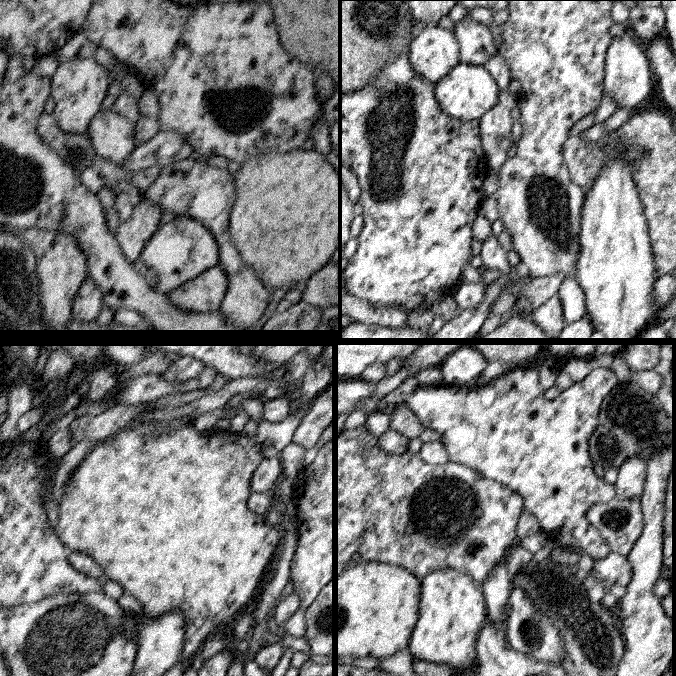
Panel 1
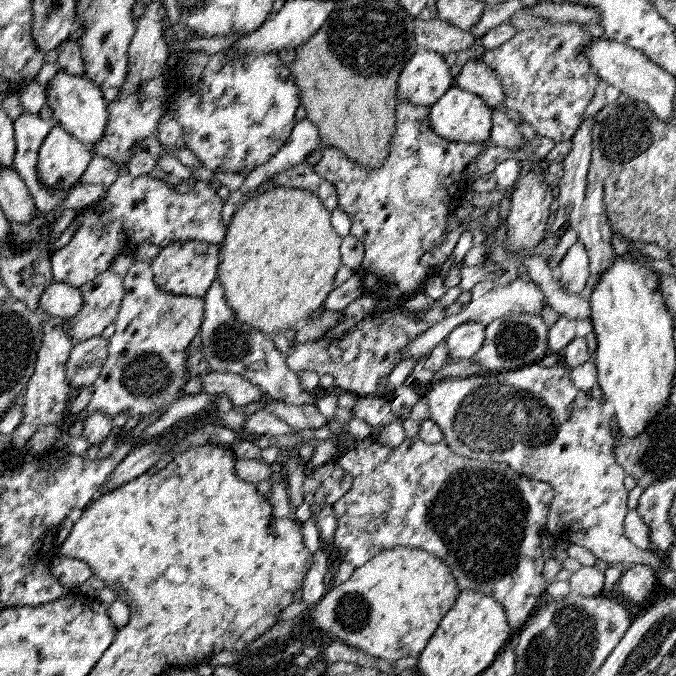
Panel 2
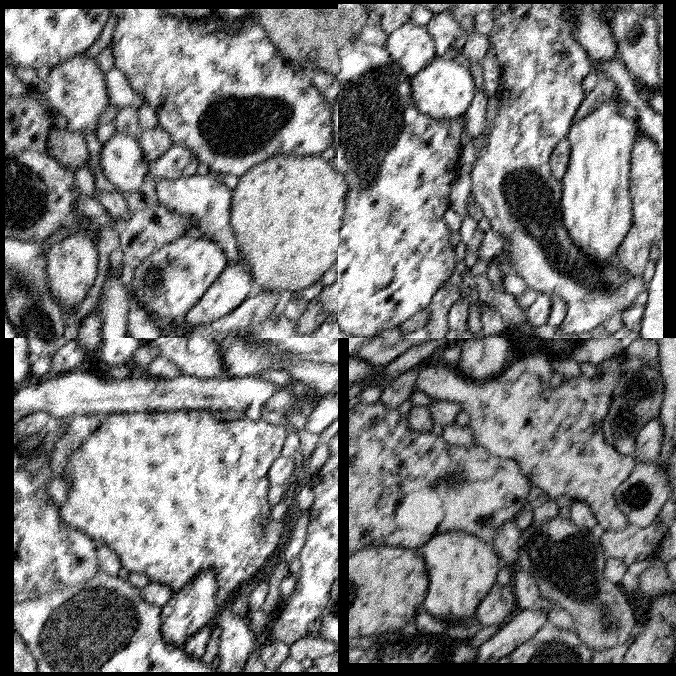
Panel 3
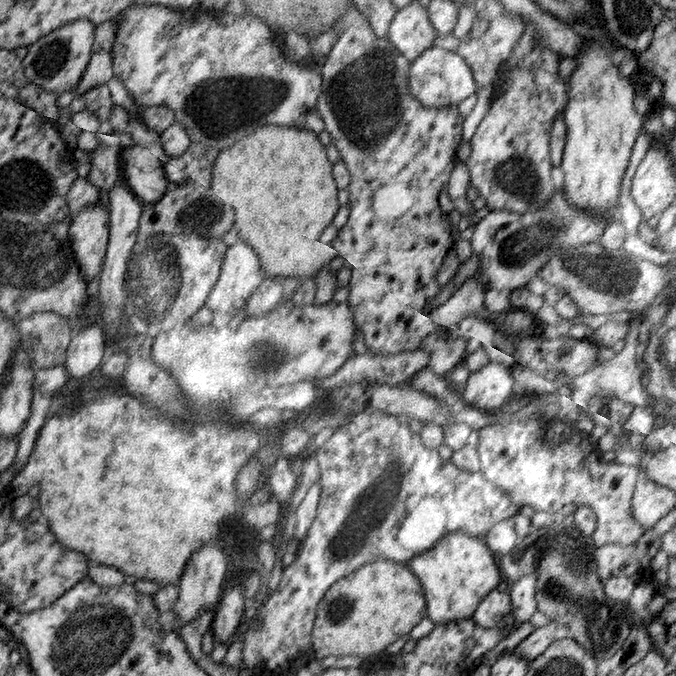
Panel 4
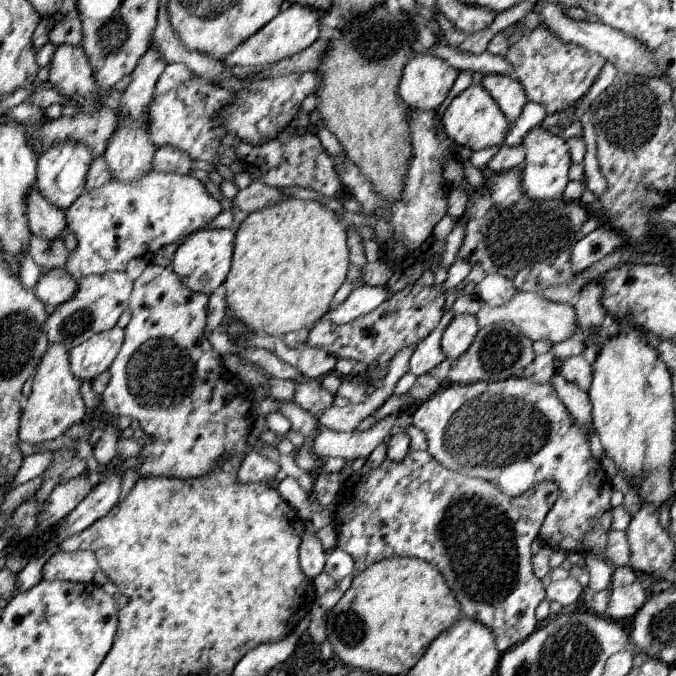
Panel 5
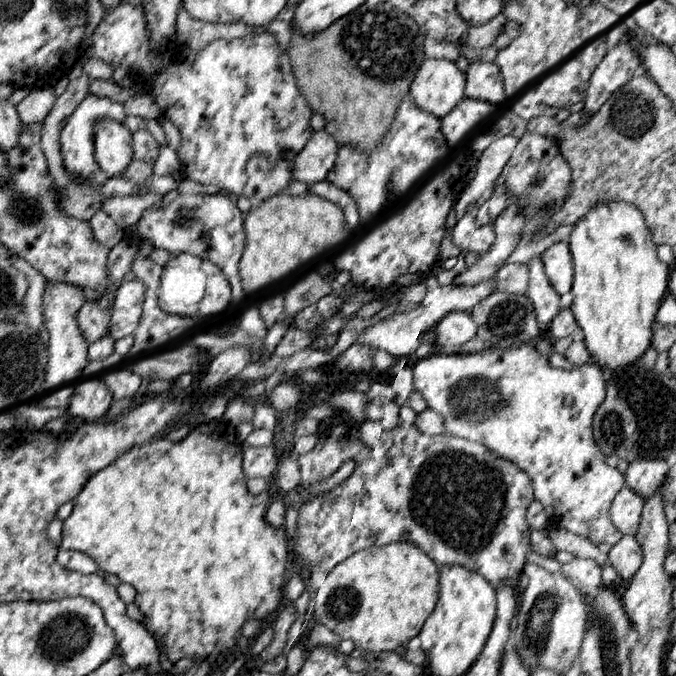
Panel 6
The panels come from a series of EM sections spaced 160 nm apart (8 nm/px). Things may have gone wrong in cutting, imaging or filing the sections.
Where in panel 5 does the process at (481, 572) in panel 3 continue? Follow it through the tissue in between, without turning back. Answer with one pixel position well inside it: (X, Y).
(463, 658)

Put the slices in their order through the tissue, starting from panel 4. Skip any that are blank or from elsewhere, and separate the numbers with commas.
4, 3, 1, 6, 2, 5

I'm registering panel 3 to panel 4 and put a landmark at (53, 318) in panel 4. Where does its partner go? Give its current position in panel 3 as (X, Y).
(46, 322)

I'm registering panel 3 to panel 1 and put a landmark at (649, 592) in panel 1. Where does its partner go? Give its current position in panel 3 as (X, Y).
(664, 573)

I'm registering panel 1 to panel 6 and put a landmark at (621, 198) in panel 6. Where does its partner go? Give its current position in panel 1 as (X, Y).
(628, 221)

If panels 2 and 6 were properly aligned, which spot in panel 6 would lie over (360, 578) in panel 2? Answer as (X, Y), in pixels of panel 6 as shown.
(352, 573)

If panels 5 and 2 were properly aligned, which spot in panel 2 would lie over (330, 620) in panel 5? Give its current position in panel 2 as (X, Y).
(339, 611)

